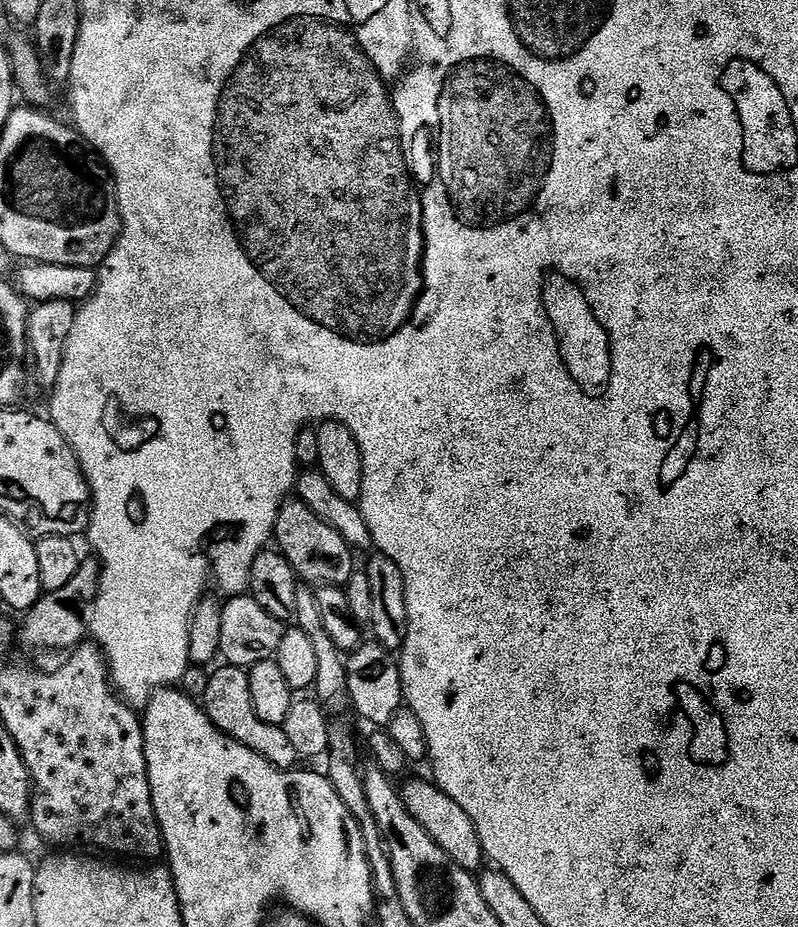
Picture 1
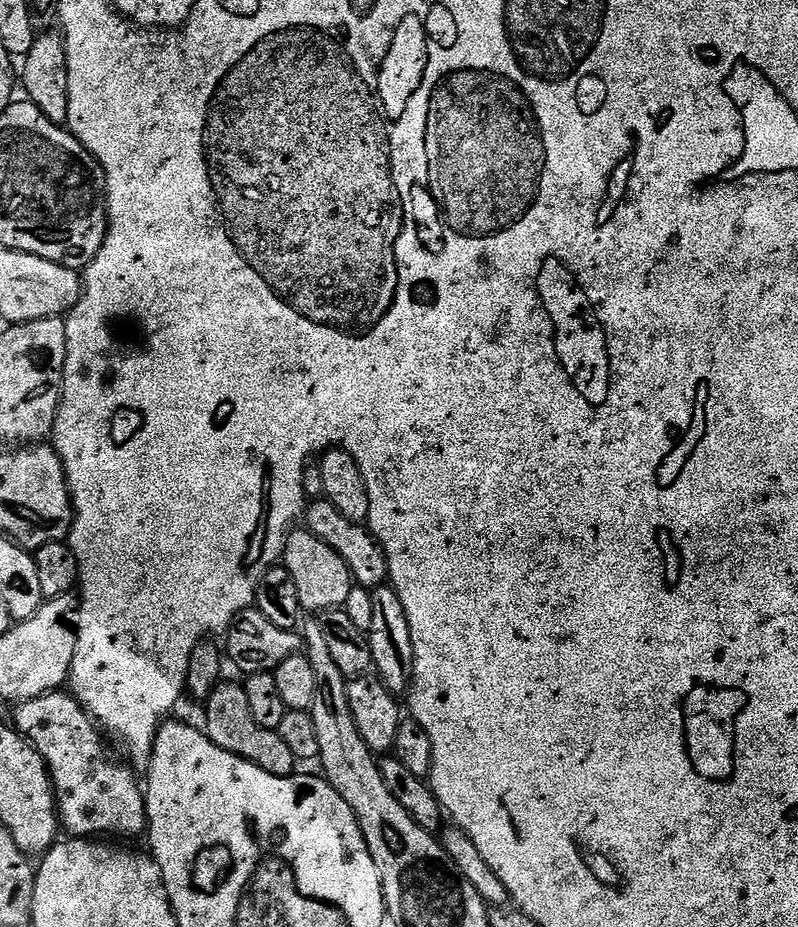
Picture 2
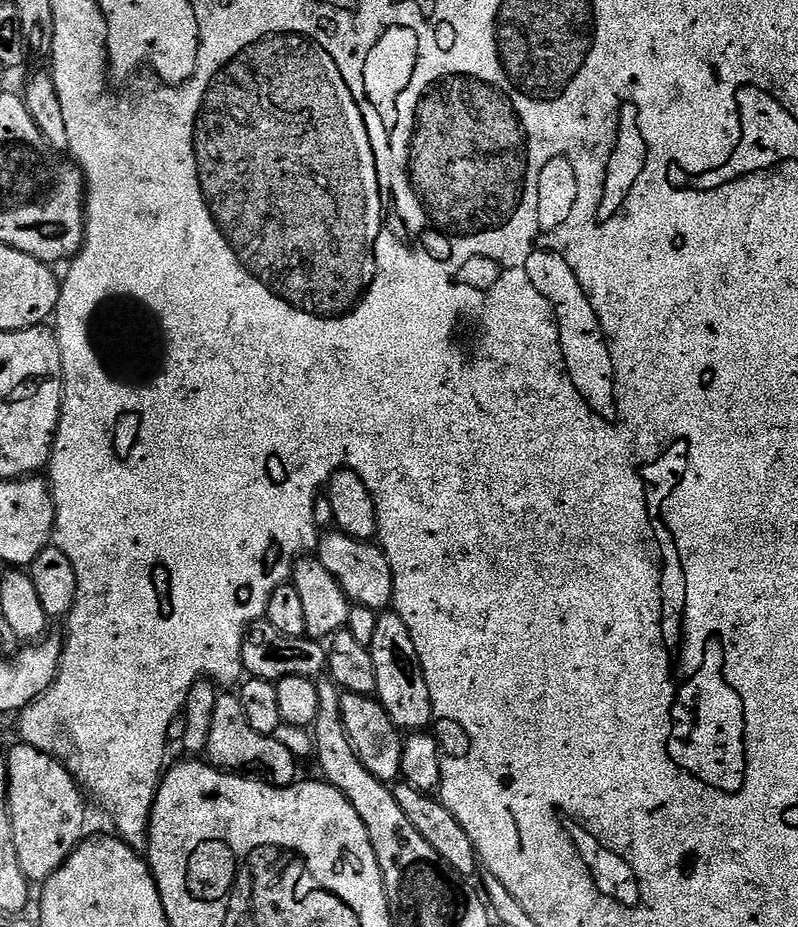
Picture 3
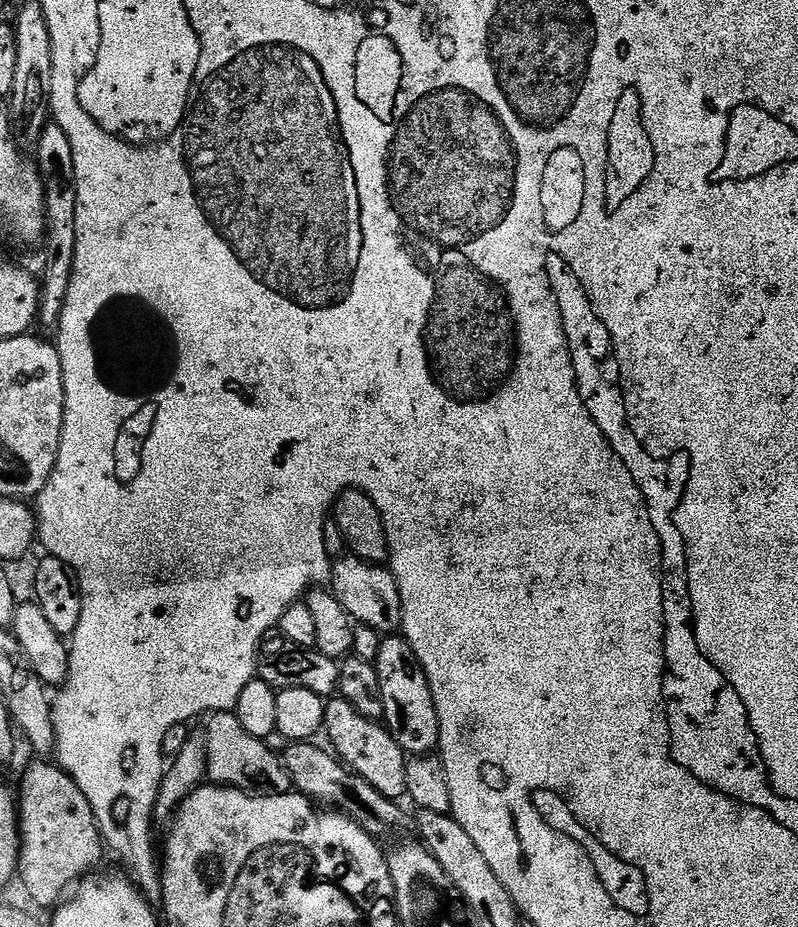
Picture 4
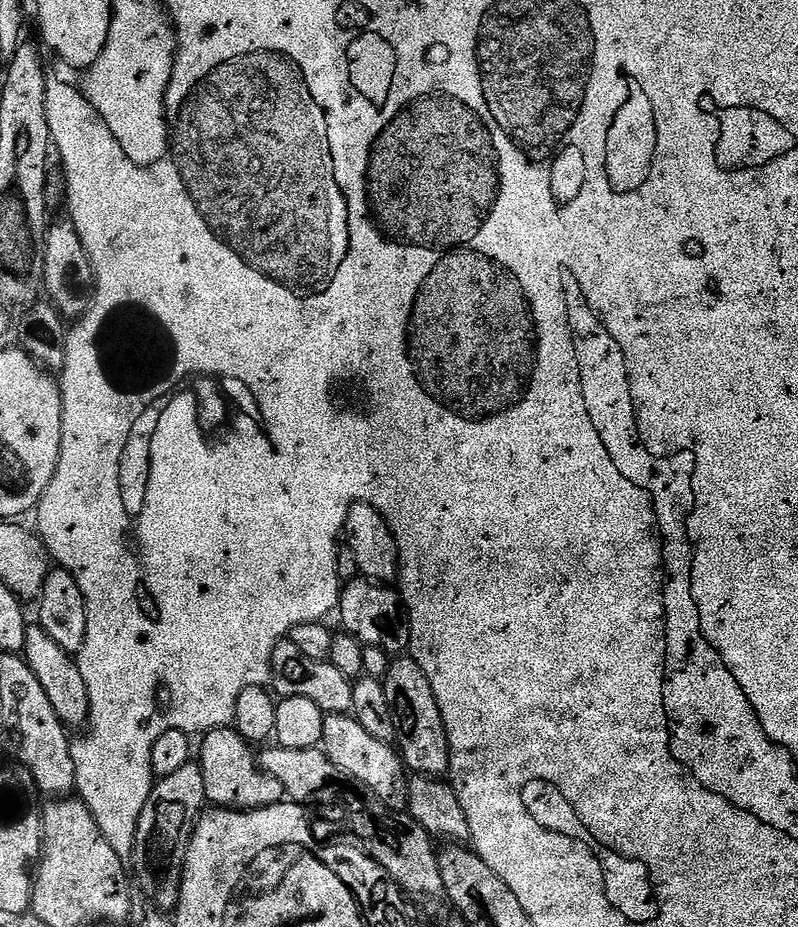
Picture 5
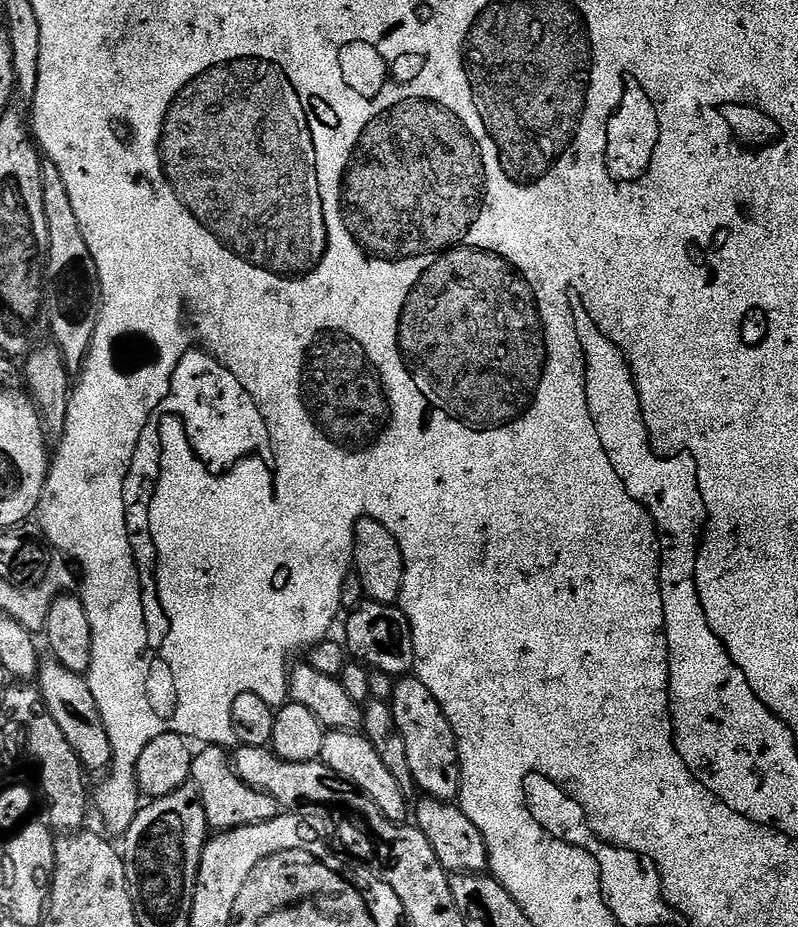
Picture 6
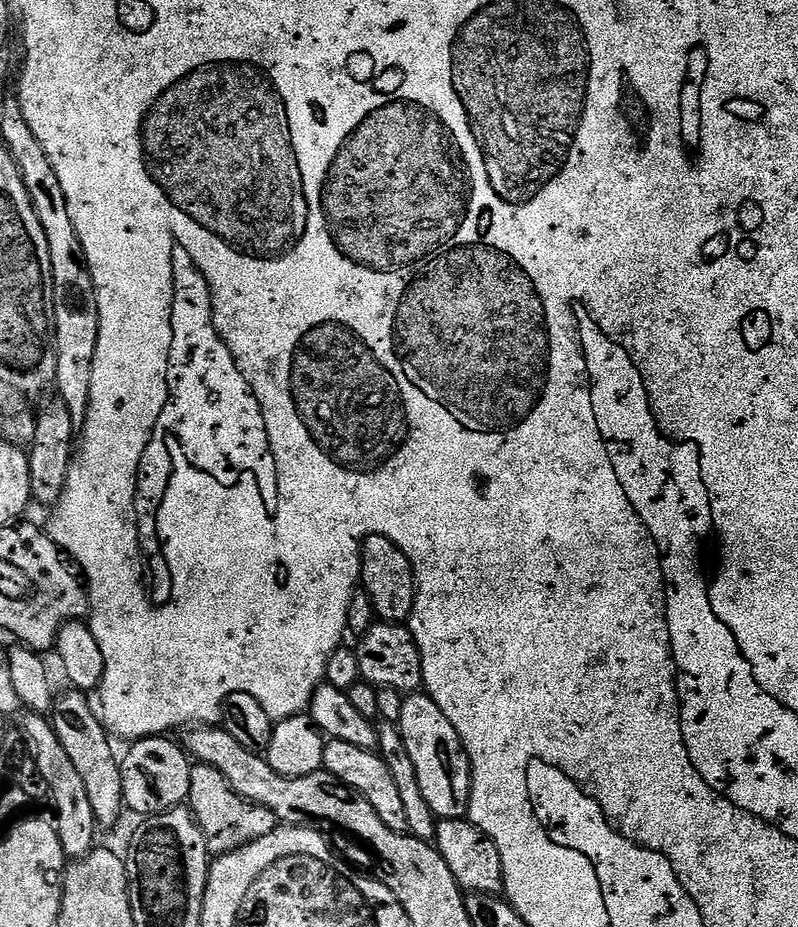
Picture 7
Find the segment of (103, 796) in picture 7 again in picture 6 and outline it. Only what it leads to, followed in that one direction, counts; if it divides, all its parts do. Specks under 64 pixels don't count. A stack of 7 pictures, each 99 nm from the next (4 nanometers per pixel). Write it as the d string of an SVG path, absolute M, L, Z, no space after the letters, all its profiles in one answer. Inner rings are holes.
M48 658L40 665L38 687L50 718L58 722L58 730L62 730L66 742L70 742L70 750L78 754L81 764L89 773L103 773L111 765L112 747L106 726L102 722L102 714L98 714L98 702L94 702L94 694L90 694L87 679L81 673L66 670L66 666Z

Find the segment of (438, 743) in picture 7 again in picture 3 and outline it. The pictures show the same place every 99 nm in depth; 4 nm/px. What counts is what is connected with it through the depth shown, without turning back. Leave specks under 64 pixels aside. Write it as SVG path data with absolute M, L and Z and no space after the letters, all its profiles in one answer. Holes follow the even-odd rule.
M384 610L377 615L370 651L374 658L376 679L374 695L386 710L386 714L390 714L397 728L409 733L427 729L433 723L430 686L426 686L424 671L418 662L418 650L414 650L414 638L410 638L406 622L402 622L396 611Z

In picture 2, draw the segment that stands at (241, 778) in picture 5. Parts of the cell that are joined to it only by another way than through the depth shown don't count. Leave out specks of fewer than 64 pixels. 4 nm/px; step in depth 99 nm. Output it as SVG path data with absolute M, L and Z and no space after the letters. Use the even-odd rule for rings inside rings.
M222 682L206 702L206 707L206 731L219 748L241 756L243 760L249 760L254 766L275 776L290 776L297 771L296 756L292 753L291 746L280 737L281 733L258 726L258 722L254 722L254 714L250 714L250 701L246 699L246 690L239 683Z

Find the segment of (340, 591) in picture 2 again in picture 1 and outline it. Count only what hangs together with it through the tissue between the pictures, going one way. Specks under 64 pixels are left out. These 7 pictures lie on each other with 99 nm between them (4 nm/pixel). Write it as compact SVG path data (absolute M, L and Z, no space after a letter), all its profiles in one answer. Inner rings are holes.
M299 500L285 501L280 508L273 532L277 549L287 558L297 577L314 586L346 586L356 571L353 549L332 527L326 525Z

